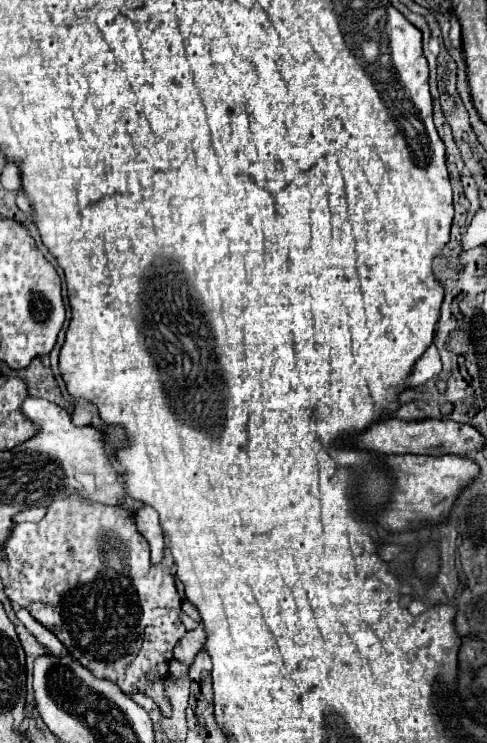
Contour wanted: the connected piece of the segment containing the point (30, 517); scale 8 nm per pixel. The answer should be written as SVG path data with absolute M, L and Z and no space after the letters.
M40 507L40 509L22 511L22 513L18 513L14 519L16 519L16 523L20 523L20 521L40 521L44 515L46 515L46 509Z

